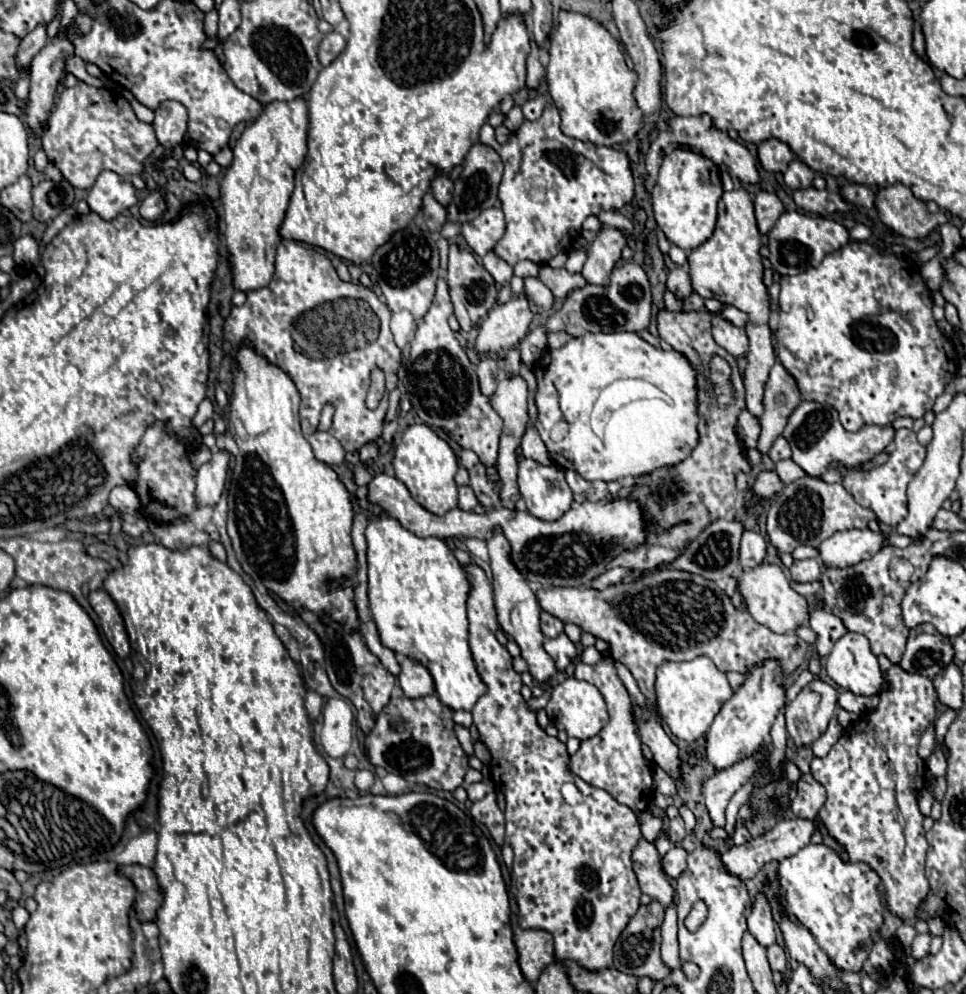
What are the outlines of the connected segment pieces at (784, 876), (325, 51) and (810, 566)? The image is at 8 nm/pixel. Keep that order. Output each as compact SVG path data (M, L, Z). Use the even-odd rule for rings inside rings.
M806 845L794 857L780 861L778 881L786 899L786 911L812 931L836 967L858 971L868 957L872 933L878 931L884 921L878 875L866 863L844 863L836 851L826 845Z
M336 31L326 33L324 39L320 41L320 47L318 47L318 59L320 59L320 63L322 65L332 63L332 59L344 49L344 43L346 43L346 39L340 33L336 33Z
M804 559L804 561L794 561L790 567L790 579L798 583L808 583L816 581L820 577L820 563L816 559Z

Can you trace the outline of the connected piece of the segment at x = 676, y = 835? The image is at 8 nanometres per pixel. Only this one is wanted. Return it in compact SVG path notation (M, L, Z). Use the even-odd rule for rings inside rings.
M680 815L674 817L674 819L670 821L670 825L668 825L668 833L670 833L670 841L672 841L672 843L680 843L680 841L686 837L684 821L682 821Z

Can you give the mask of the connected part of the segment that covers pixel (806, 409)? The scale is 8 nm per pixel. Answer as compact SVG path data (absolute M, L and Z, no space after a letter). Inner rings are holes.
M802 401L800 407L796 407L796 411L790 415L788 425L782 431L782 435L790 441L792 461L798 463L812 477L822 475L834 461L840 461L848 467L858 467L860 463L872 459L876 453L882 453L894 439L894 433L896 431L892 425L862 427L856 433L846 431L838 421L836 409L816 401Z

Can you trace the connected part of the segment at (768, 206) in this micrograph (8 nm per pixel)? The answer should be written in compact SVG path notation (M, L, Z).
M758 191L754 195L754 207L756 207L756 221L762 235L766 235L772 229L772 223L776 223L776 215L784 211L782 201L776 197L776 193Z

